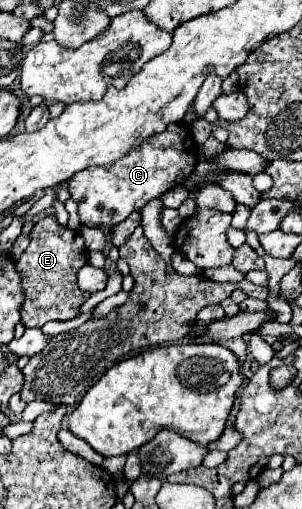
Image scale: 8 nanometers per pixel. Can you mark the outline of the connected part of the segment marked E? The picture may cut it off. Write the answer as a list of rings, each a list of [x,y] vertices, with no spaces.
[[[46,215],[32,227],[30,245],[16,263],[18,275],[22,275],[22,293],[26,297],[20,309],[24,327],[42,327],[46,321],[66,321],[78,315],[88,293],[80,291],[76,273],[86,261],[82,235],[70,227],[62,227],[54,215]]]

